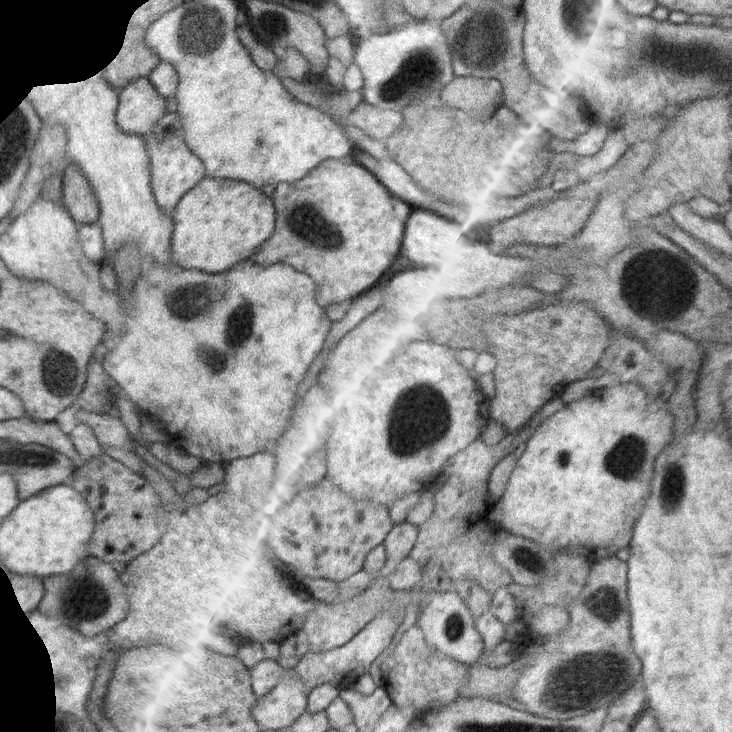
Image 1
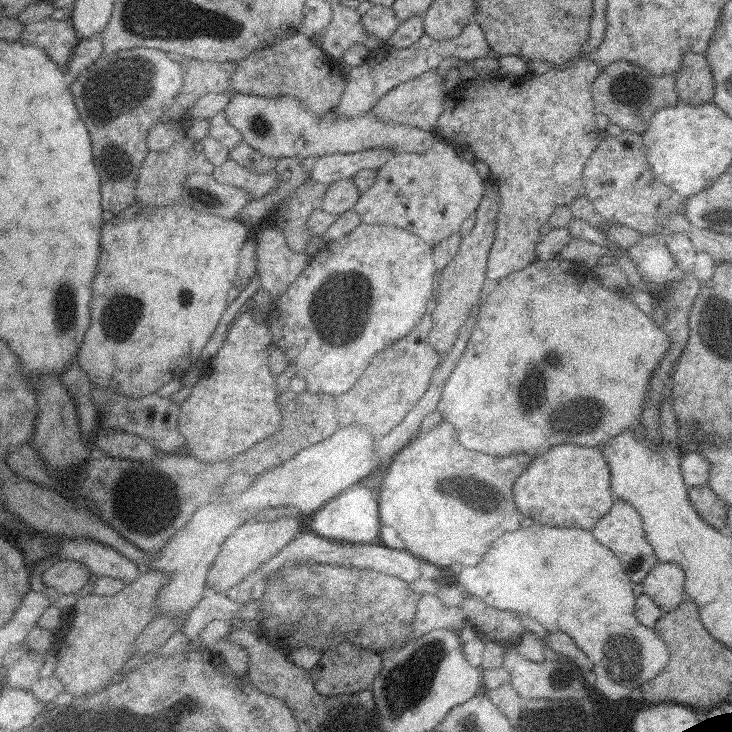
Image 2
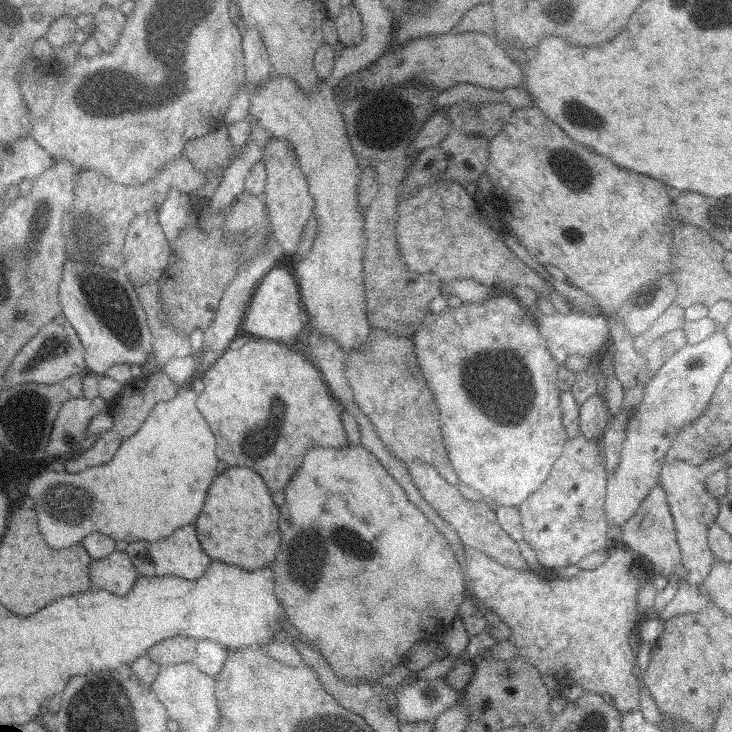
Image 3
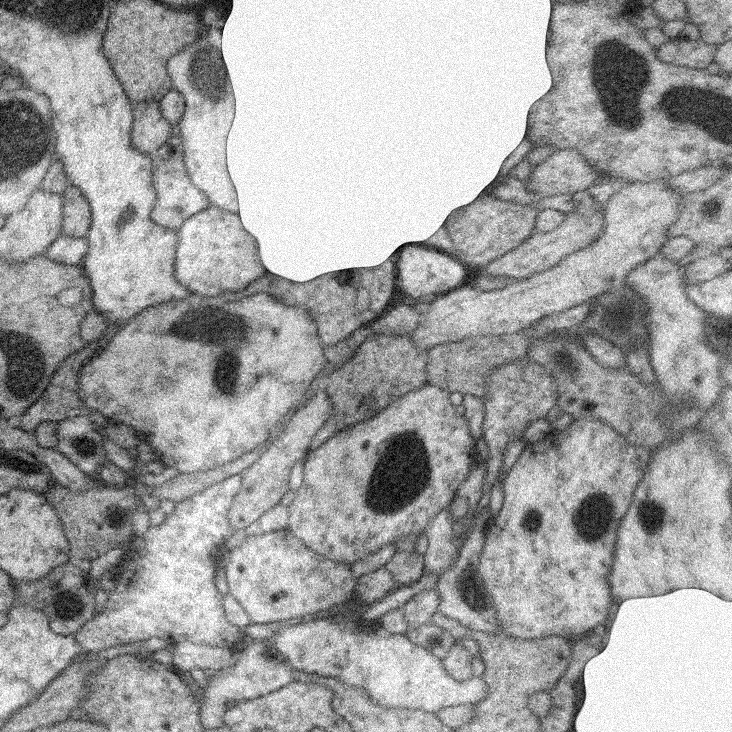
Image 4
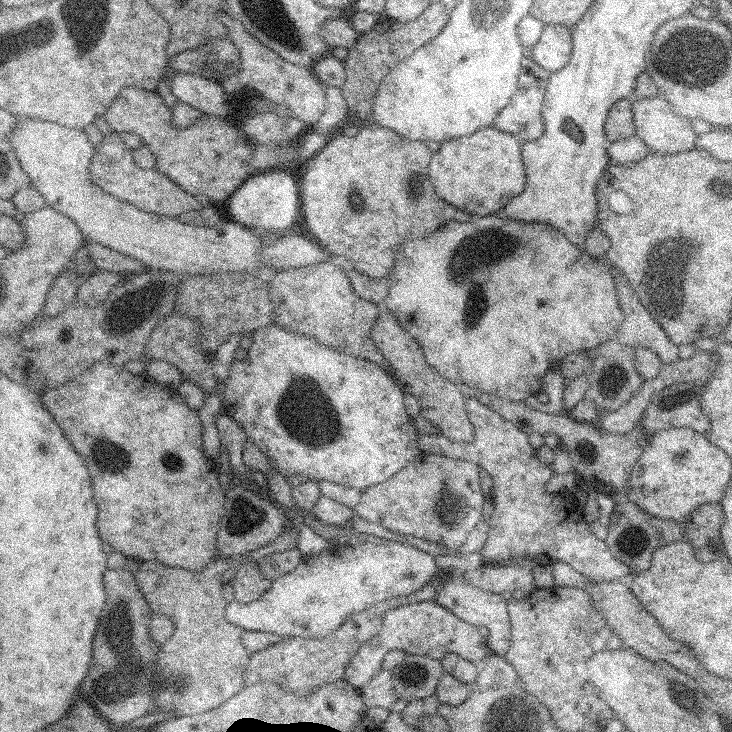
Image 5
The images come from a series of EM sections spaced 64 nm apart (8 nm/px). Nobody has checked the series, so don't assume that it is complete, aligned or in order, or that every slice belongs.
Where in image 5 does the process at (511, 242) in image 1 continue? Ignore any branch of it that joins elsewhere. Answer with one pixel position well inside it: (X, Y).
(112, 168)

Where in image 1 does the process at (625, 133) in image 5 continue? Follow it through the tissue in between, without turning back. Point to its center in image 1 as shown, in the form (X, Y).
(79, 196)

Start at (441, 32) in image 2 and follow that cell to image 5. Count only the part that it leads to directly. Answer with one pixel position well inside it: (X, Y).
(497, 674)

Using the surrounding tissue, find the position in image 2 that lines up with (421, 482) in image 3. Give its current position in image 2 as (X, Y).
(444, 345)

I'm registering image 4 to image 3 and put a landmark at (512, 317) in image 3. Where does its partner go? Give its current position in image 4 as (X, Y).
(455, 466)

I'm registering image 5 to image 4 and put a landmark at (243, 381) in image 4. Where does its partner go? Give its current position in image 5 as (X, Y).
(461, 303)

